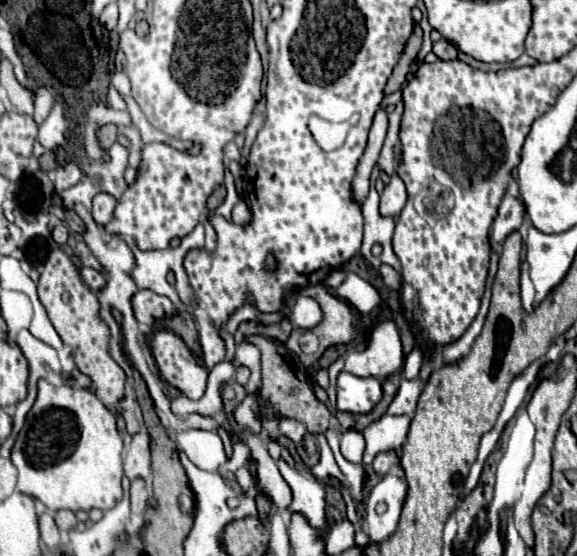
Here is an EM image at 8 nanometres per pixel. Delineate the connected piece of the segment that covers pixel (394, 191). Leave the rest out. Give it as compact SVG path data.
M393 173L389 183L385 185L385 191L381 193L381 213L395 217L405 207L405 201L407 201L405 185L403 185L401 177L397 173Z

